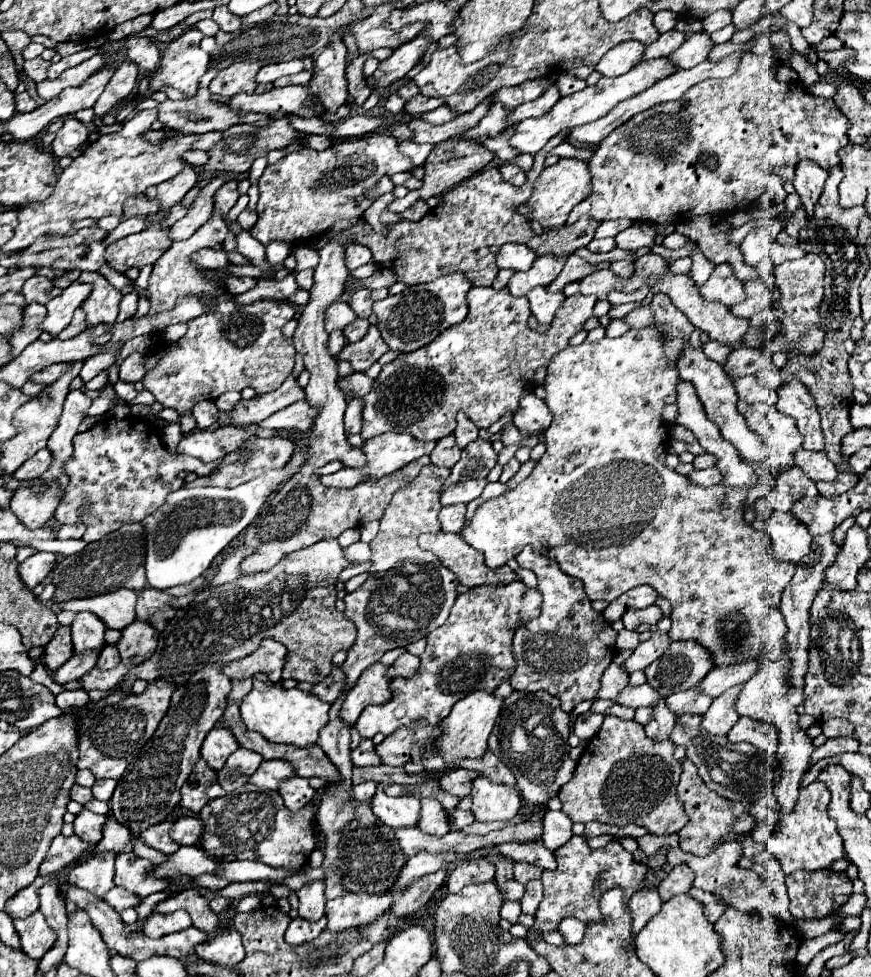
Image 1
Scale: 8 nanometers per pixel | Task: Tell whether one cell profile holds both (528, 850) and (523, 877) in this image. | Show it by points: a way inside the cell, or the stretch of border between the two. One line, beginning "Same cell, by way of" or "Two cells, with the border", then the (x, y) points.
Two cells, with the border (514, 862), (530, 863), (531, 865), (541, 867), (541, 869), (543, 870)

